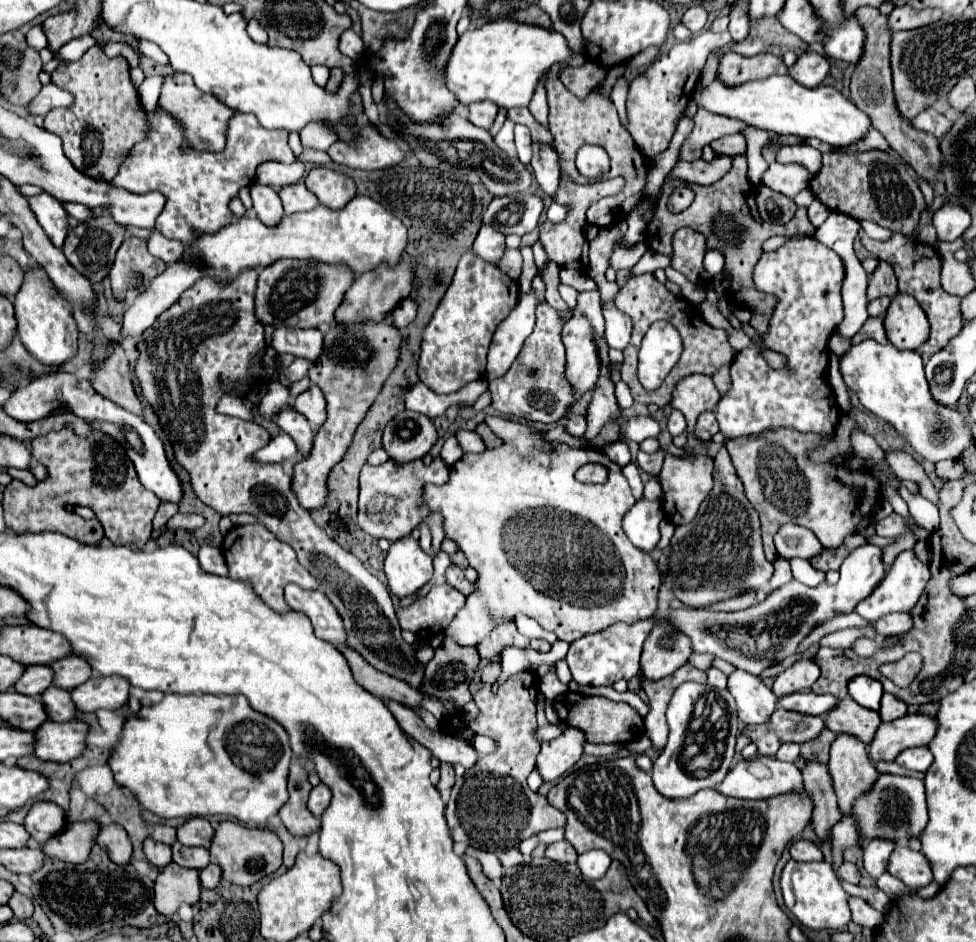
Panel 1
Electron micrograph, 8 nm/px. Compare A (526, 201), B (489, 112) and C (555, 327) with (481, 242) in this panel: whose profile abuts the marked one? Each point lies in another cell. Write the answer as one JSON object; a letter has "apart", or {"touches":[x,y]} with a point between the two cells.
{"A":{"touches":[494,228]},"B":"apart","C":"apart"}

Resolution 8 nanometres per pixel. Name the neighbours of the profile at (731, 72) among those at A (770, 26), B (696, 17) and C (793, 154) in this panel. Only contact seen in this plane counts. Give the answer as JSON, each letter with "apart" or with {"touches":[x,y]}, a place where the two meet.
{"A":{"touches":[756,54]},"B":"apart","C":"apart"}

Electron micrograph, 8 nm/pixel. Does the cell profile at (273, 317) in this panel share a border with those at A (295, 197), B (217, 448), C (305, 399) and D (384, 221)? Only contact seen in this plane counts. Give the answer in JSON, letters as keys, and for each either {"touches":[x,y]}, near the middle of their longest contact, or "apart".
{"A":"apart","B":{"touches":[254,301]},"C":"apart","D":{"touches":[305,259]}}

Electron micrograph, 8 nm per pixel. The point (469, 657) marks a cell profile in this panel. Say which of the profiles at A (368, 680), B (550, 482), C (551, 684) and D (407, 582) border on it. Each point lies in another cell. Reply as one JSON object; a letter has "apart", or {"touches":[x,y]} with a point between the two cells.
{"A":{"touches":[420,693]},"B":{"touches":[459,644]},"C":"apart","D":"apart"}

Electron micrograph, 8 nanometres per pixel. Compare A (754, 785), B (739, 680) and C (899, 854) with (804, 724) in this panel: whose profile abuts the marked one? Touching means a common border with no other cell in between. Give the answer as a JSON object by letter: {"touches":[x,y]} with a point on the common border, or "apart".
{"A":{"touches":[766,755]},"B":{"touches":[762,722]},"C":"apart"}

